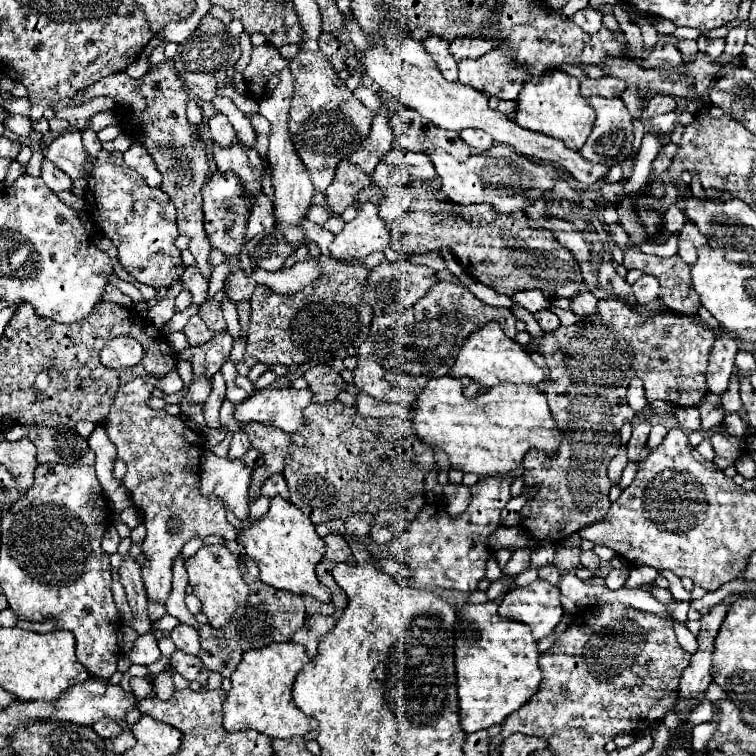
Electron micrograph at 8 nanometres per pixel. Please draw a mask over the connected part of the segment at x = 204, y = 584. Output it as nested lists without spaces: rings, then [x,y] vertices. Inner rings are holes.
[[[204,545],[184,565],[188,569],[188,577],[190,577],[190,585],[194,587],[194,595],[202,601],[202,613],[208,615],[208,621],[212,627],[222,629],[232,619],[232,613],[240,605],[248,603],[250,589],[240,577],[238,557],[230,553],[224,545],[208,545],[208,547]]]

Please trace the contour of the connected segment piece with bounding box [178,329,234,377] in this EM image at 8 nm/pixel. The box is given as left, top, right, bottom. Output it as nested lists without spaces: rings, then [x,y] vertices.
[[[222,331],[222,333],[216,333],[212,341],[208,341],[206,345],[202,347],[188,347],[186,351],[182,351],[182,359],[188,359],[192,361],[192,367],[194,367],[194,375],[208,375],[212,377],[214,373],[220,371],[222,363],[228,361],[230,357],[230,351],[232,351],[232,335],[230,331]]]

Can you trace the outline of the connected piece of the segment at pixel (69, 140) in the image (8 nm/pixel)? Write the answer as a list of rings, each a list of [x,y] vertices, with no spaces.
[[[78,129],[64,131],[60,137],[56,137],[48,145],[44,157],[58,165],[72,179],[78,179],[92,169],[92,163],[88,161],[86,151],[82,147],[82,131]]]

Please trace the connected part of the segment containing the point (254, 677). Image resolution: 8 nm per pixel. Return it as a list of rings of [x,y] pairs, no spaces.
[[[292,641],[274,643],[256,651],[246,651],[230,677],[232,689],[228,691],[228,697],[224,701],[222,717],[224,729],[226,731],[254,729],[262,735],[268,735],[270,739],[288,739],[318,729],[318,721],[310,715],[304,715],[292,701],[294,679],[306,663],[310,663],[306,649]]]

